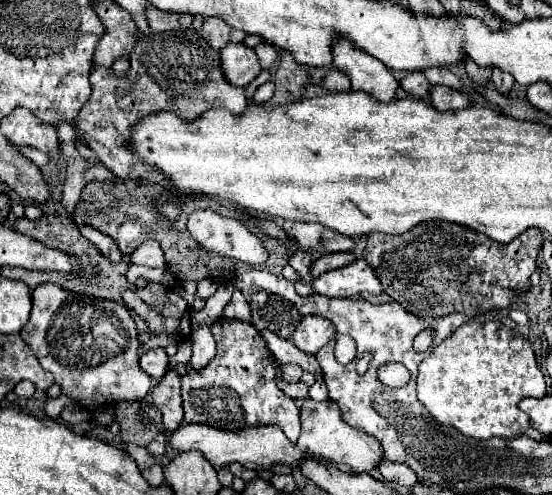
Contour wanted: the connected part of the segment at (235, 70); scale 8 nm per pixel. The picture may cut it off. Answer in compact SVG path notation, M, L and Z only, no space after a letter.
M231 43L221 49L221 69L225 79L237 87L249 85L261 73L255 51L243 43Z

